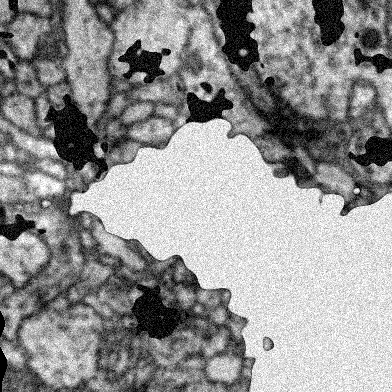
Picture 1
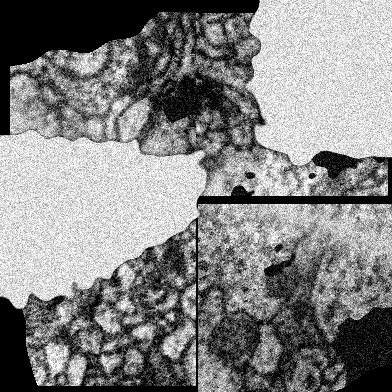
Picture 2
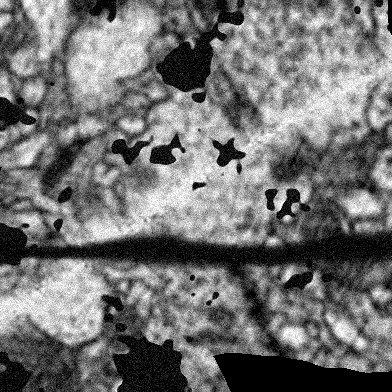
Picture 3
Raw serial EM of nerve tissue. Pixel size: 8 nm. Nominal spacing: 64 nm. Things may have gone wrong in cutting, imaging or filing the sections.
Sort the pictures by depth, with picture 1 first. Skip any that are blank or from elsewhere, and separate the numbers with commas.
1, 2, 3

